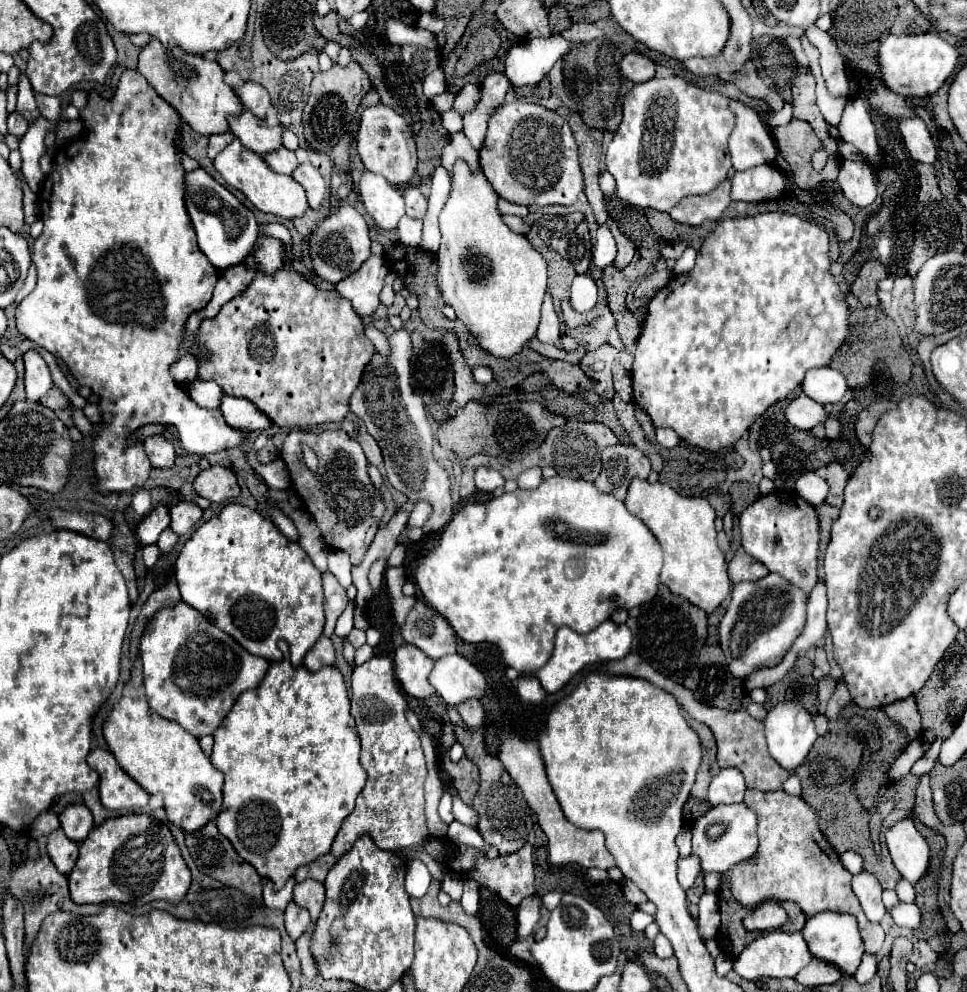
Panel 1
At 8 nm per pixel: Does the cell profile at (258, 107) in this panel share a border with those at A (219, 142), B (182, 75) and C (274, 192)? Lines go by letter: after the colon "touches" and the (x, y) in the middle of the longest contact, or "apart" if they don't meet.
A: apart
B: touches (239, 98)
C: apart

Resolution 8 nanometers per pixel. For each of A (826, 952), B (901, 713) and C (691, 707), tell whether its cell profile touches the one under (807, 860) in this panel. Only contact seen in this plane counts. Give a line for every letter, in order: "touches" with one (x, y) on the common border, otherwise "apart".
A: touches (847, 913)
B: apart
C: touches (764, 790)

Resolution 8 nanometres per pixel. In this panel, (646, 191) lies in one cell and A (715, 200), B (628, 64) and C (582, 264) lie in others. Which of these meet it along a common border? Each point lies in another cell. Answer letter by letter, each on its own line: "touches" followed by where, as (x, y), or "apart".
A: touches (696, 195)
B: touches (644, 81)
C: apart

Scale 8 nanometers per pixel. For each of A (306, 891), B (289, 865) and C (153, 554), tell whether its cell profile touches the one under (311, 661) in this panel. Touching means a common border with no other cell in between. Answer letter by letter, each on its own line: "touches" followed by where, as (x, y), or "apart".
A: apart
B: touches (316, 670)
C: apart

